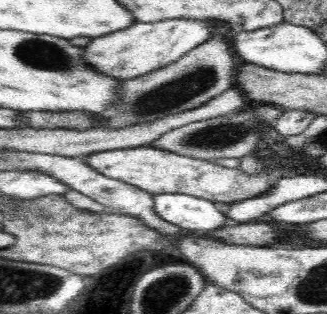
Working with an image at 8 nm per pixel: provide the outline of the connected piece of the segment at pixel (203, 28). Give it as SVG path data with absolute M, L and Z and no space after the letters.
M171 19L155 23L135 23L128 28L92 38L83 47L83 60L97 72L125 81L145 75L187 55L191 49L211 37L213 26L210 22L195 19Z

